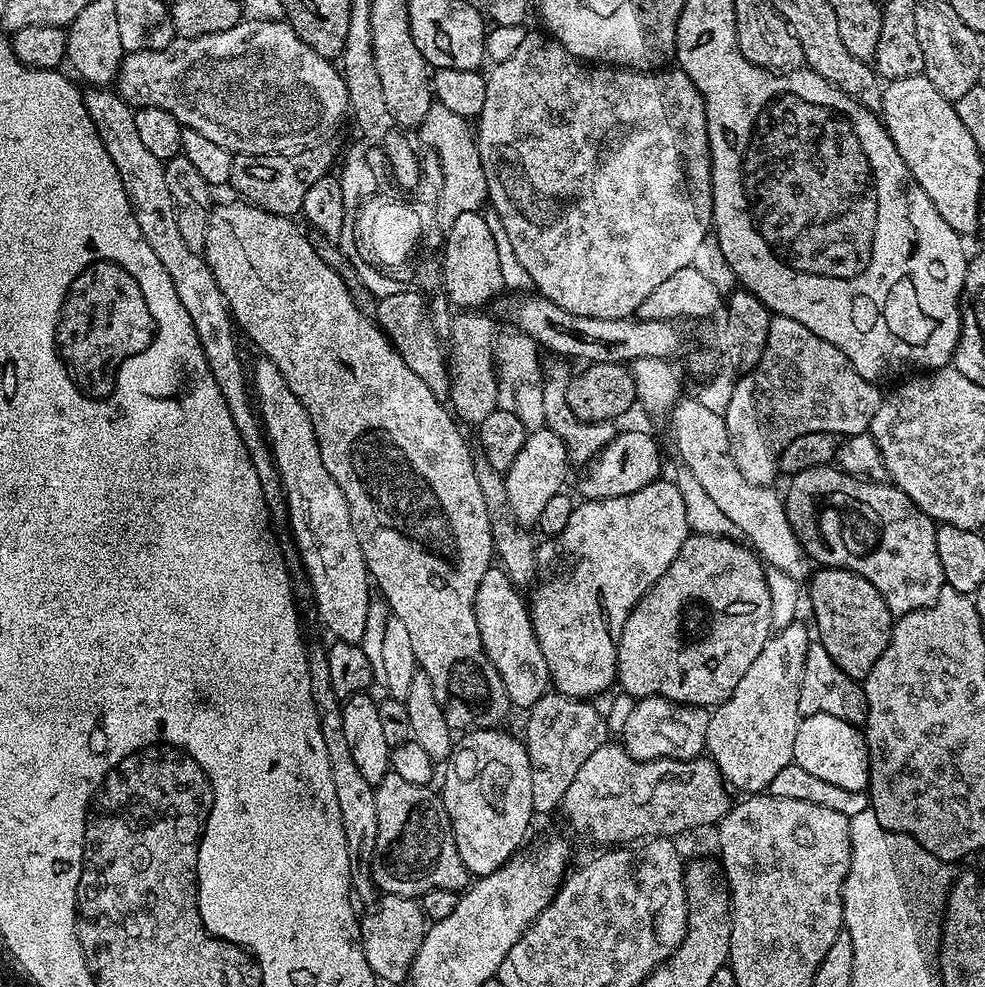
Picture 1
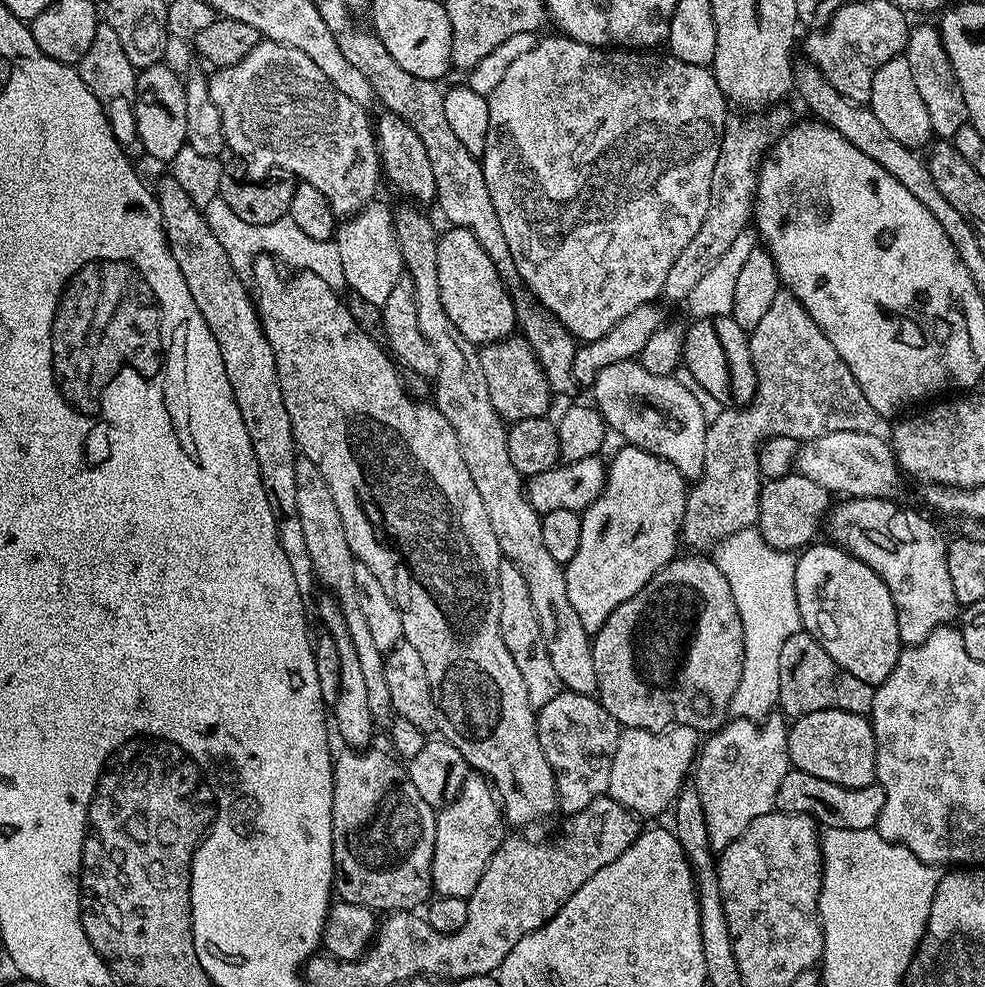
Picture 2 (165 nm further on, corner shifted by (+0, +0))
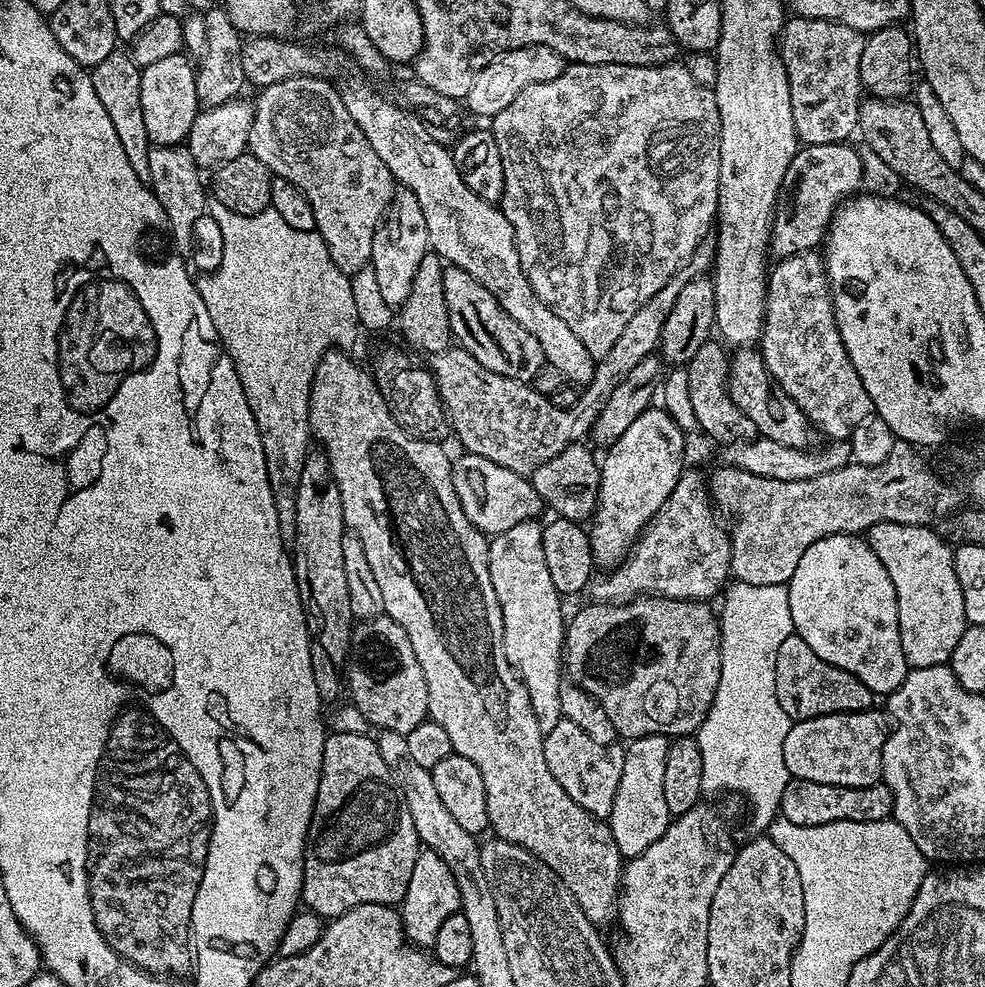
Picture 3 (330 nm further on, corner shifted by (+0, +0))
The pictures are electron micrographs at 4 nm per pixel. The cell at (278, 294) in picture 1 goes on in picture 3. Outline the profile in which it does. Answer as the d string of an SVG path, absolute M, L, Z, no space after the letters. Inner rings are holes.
M330 350L318 362L316 377L310 390L310 414L308 415L308 427L311 435L320 439L319 447L328 455L330 470L334 474L334 482L338 482L338 494L342 494L342 514L347 531L353 532L362 542L366 550L366 562L370 562L370 570L374 574L374 582L378 582L378 590L382 590L382 602L384 612L410 638L410 646L414 646L414 658L418 658L418 666L422 666L422 674L426 674L426 690L428 691L428 714L431 720L438 722L446 734L450 734L450 746L453 753L462 758L470 758L474 766L478 766L478 774L482 774L482 786L486 786L486 810L488 811L488 823L491 831L499 839L517 844L534 854L558 874L560 881L568 887L570 894L582 906L586 918L597 926L603 926L617 919L618 901L620 899L620 878L624 871L625 861L622 859L618 846L614 842L612 829L603 820L591 816L562 786L558 786L558 778L550 774L550 766L546 766L546 754L544 753L544 733L538 726L538 718L534 718L534 710L530 706L530 694L526 686L520 681L520 677L511 662L506 658L506 650L502 642L502 606L498 606L498 594L494 594L494 582L490 582L490 566L488 565L489 537L479 532L466 518L462 506L458 502L458 494L454 492L452 481L452 460L444 449L443 443L433 440L413 438L406 429L395 421L388 409L387 402L383 400L379 388L373 380L373 373L363 372L354 361L348 357L344 350Z

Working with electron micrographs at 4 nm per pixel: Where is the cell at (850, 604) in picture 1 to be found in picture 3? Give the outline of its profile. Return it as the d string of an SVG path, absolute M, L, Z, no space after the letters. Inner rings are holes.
M856 534L846 536L827 536L798 562L794 574L788 580L788 597L790 598L790 618L795 635L801 636L826 662L854 674L854 678L862 681L873 694L891 694L902 686L906 674L910 671L906 658L902 654L902 638L898 626L898 606L894 594L894 582L890 582L890 574L886 574L886 566L874 554L867 539Z

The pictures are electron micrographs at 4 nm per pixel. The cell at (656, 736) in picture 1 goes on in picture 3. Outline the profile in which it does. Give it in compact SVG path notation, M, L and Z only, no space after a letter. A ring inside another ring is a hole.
M643 736L637 740L628 740L624 748L622 782L618 782L618 794L614 794L614 810L606 821L612 829L621 857L631 858L642 854L646 846L654 846L654 842L666 834L670 813L662 781L666 774L669 743L669 737L666 736Z

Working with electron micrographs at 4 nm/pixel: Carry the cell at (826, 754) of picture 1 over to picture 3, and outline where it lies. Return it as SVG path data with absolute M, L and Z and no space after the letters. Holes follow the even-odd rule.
M883 711L826 714L809 720L797 720L782 742L789 777L830 786L865 788L881 783L882 750L888 741L890 720Z

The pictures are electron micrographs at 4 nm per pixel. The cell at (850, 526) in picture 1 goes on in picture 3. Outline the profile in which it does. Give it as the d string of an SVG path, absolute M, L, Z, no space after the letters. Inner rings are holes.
M878 522L868 529L866 539L874 554L878 554L882 566L886 566L886 574L890 574L890 582L894 582L902 654L906 658L909 669L948 664L954 654L954 646L958 646L958 638L962 638L966 627L962 586L958 586L953 549L945 544L943 538L931 527L918 524Z

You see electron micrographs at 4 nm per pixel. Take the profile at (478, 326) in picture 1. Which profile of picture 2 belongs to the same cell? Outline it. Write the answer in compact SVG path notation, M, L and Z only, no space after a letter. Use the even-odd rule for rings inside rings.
M513 334L507 340L496 340L492 344L483 345L479 353L482 375L486 378L486 390L501 420L515 422L549 415L548 403L554 396L534 350L524 341L523 335Z

